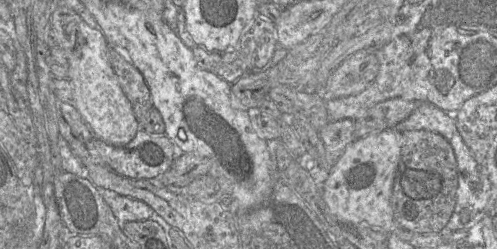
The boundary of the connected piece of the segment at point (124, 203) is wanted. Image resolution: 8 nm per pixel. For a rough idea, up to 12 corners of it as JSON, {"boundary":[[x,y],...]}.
{"boundary":[[103,193],[106,204],[122,225],[155,216],[145,202]]}

